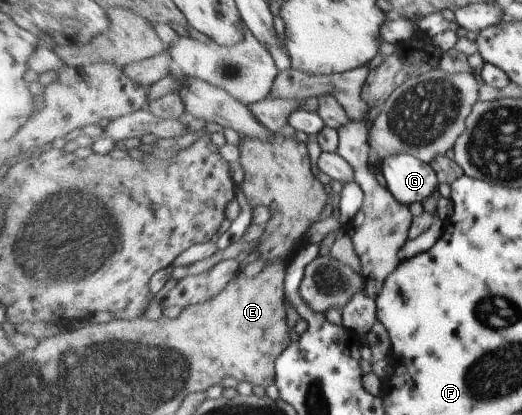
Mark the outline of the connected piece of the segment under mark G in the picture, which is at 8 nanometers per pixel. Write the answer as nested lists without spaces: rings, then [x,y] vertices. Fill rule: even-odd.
[[[412,154],[387,156],[382,159],[388,187],[405,204],[424,203],[440,189],[439,173],[431,163]]]

